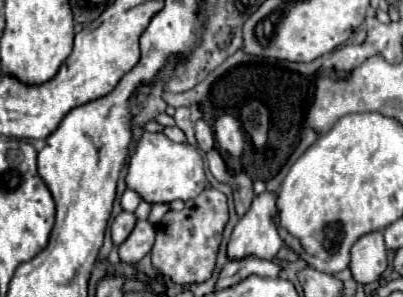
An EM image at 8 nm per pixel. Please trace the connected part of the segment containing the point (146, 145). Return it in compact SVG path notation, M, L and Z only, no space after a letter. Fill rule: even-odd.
M144 132L130 154L126 188L140 194L142 200L150 204L170 204L174 200L192 200L206 187L204 162L200 152L190 144L172 142L164 134Z

